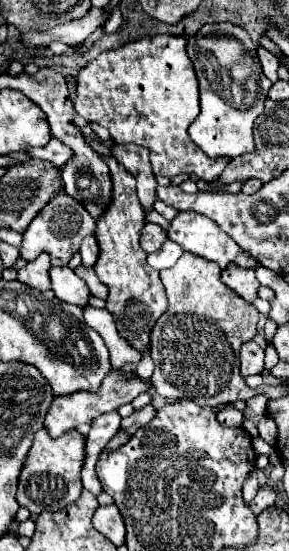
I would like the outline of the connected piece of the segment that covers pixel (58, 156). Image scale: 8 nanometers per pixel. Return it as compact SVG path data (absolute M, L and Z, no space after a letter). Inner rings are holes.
M51 137L51 141L41 147L41 149L29 149L27 153L31 153L31 157L37 157L37 159L43 159L43 161L51 161L57 169L61 169L67 161L71 161L73 153L67 145L63 145L59 139Z

